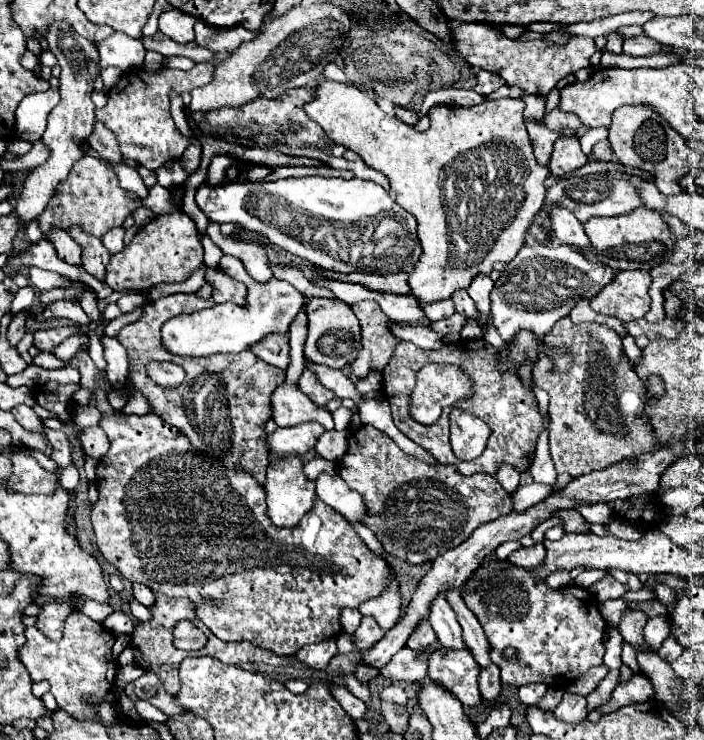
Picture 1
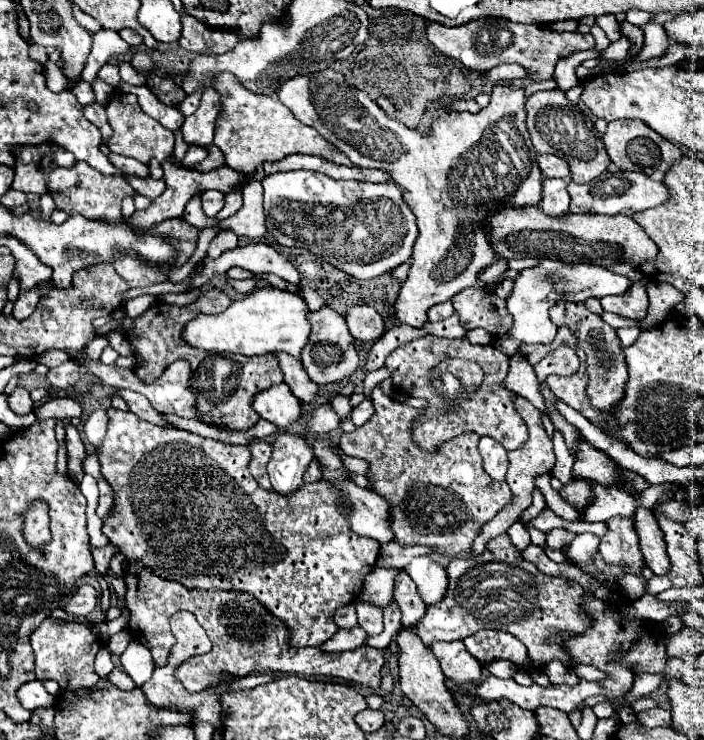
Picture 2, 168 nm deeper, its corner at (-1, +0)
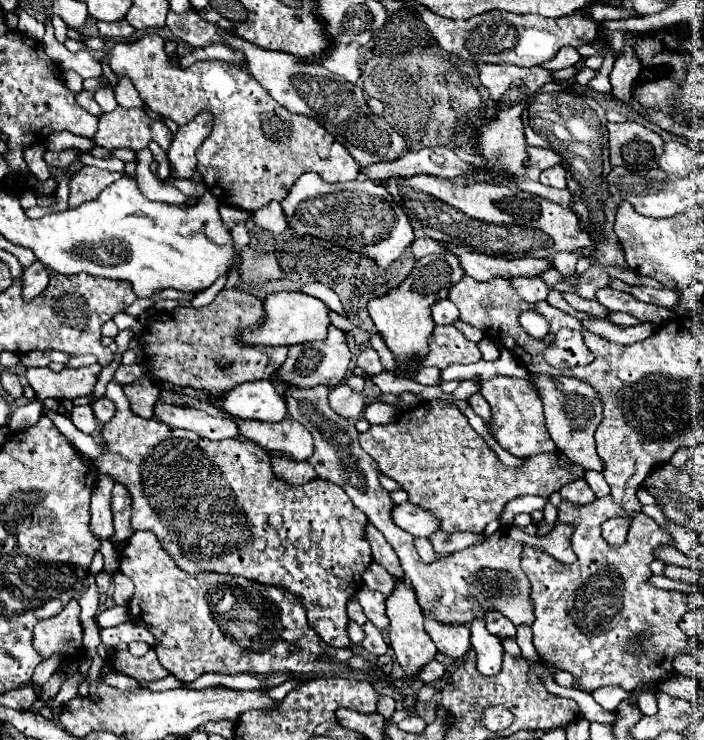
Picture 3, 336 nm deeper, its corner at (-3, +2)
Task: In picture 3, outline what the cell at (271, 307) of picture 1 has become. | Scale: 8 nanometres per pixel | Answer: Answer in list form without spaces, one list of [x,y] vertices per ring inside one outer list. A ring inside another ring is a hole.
[[[272,293],[264,299],[266,309],[266,321],[264,325],[244,331],[240,335],[240,341],[246,345],[296,345],[306,341],[324,341],[330,327],[330,309],[316,297],[306,293]]]

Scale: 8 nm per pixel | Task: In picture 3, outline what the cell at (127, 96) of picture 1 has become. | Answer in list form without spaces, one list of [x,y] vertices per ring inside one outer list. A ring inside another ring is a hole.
[[[124,107],[104,113],[98,119],[98,131],[92,137],[92,143],[98,147],[128,147],[132,151],[146,147],[150,141],[156,141],[166,151],[172,143],[172,133],[162,121],[150,119],[144,109]]]

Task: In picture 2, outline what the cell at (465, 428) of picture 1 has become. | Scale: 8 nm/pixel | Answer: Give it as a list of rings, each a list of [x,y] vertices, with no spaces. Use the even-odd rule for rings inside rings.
[[[380,387],[372,391],[372,401],[374,415],[356,431],[344,433],[340,449],[368,461],[366,479],[370,481],[370,489],[390,505],[388,525],[394,541],[402,547],[426,545],[432,553],[452,557],[470,551],[482,525],[494,519],[510,501],[508,483],[490,479],[482,469],[482,455],[478,451],[480,435],[472,431],[462,433],[450,439],[450,443],[444,443],[438,455],[428,455],[414,447],[408,431],[410,419],[418,415],[418,409],[392,401]]]

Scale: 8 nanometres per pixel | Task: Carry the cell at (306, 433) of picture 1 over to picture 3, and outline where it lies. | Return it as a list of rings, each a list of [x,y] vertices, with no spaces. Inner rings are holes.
[[[340,383],[330,391],[330,405],[336,413],[340,413],[342,417],[348,417],[352,421],[360,419],[362,411],[366,409],[364,395],[352,391],[346,383]]]

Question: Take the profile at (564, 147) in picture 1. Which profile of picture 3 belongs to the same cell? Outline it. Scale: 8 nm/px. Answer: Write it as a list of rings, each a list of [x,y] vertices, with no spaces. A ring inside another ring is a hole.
[[[528,145],[528,165],[544,171],[544,169],[548,169],[548,165],[556,165],[560,161],[562,161],[560,155],[552,149],[542,149],[542,147],[530,147]]]

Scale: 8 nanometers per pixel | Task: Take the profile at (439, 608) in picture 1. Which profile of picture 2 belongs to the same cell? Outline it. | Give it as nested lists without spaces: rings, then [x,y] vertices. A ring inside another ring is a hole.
[[[422,555],[412,559],[412,563],[406,567],[406,573],[416,583],[418,595],[426,605],[436,605],[446,597],[448,589],[446,571],[438,563],[430,561],[430,557]]]

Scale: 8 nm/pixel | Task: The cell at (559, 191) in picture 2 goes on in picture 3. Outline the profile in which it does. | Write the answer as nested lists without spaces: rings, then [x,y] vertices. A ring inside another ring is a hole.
[[[554,165],[546,171],[540,173],[540,183],[548,185],[548,187],[556,187],[556,189],[564,189],[566,187],[566,169],[562,165]]]

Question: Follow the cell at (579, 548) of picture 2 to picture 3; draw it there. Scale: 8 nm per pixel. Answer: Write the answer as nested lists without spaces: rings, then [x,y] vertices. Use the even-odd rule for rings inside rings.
[[[587,470],[584,473],[584,478],[590,485],[596,497],[605,497],[610,494],[610,487],[606,483],[602,473]]]

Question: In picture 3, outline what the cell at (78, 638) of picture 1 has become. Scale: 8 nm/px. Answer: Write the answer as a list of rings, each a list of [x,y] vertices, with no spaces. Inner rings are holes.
[[[72,599],[58,615],[44,619],[34,629],[34,645],[42,659],[52,653],[66,653],[70,657],[82,651],[82,625],[80,625],[80,605]]]

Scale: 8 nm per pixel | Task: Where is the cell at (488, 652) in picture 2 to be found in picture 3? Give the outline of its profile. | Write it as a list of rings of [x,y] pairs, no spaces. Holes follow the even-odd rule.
[[[488,611],[484,615],[484,621],[486,621],[486,629],[490,633],[494,633],[496,637],[504,639],[504,637],[514,637],[516,635],[516,627],[512,625],[512,621],[508,621],[502,613],[498,611]]]

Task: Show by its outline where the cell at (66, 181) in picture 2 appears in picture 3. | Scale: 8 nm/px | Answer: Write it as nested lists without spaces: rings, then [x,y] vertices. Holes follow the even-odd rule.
[[[82,167],[72,179],[70,179],[70,207],[80,207],[82,203],[98,199],[98,195],[118,181],[122,173],[112,173],[112,171],[102,171],[96,167]]]

